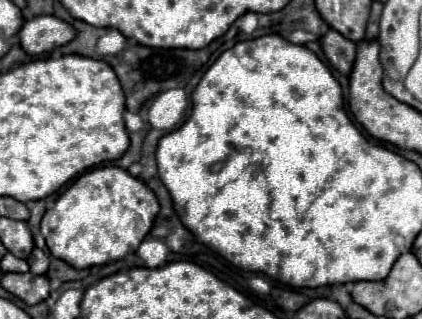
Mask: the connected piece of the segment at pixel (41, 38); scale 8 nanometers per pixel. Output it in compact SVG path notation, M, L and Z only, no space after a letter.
M34 16L22 26L18 36L24 52L42 54L74 40L76 30L56 16Z

